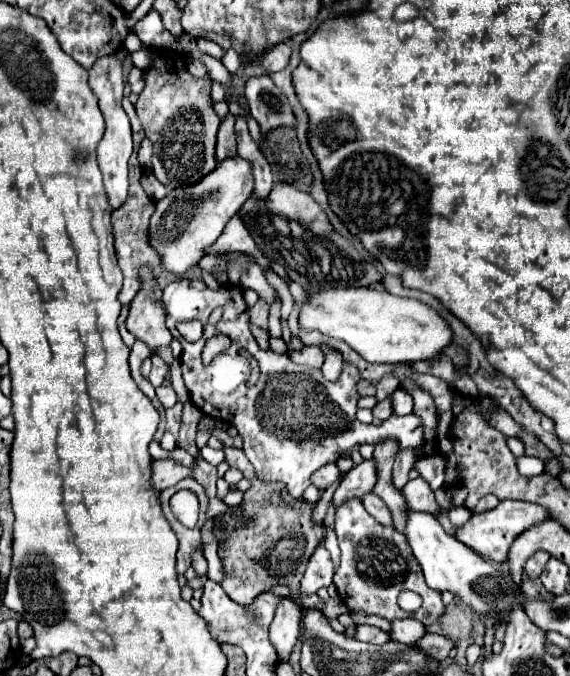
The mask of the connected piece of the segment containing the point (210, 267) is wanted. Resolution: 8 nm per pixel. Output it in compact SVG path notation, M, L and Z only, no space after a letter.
M228 253L228 255L220 255L220 257L214 257L214 255L206 255L198 261L198 267L200 269L206 269L206 271L220 271L220 273L226 273L228 275L228 281L234 283L234 285L240 285L240 271L246 269L248 261L242 253Z

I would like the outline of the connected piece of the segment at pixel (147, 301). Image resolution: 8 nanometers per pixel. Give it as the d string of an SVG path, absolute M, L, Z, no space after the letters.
M140 267L140 289L130 303L126 329L154 351L170 345L172 335L166 327L166 309L162 303L162 289L156 283L152 269Z

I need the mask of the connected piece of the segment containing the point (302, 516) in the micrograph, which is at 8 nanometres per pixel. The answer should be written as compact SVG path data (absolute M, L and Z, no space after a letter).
M224 447L224 453L230 467L238 467L250 481L251 488L244 493L242 499L243 518L247 523L242 524L241 519L226 513L216 517L227 529L234 529L232 535L221 537L217 551L224 565L224 579L220 581L222 589L236 603L252 603L254 597L268 591L270 587L286 585L290 587L290 597L296 603L322 611L324 601L318 595L300 595L300 579L304 575L306 563L324 537L324 525L312 521L312 511L316 505L290 497L286 487L280 487L280 483L264 485L262 481L256 481L254 469L242 449Z

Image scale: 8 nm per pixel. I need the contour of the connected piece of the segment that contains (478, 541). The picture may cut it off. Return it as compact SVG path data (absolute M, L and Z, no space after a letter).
M500 501L496 509L488 511L488 513L480 513L480 515L472 515L470 521L460 527L456 531L456 537L472 547L476 553L480 553L482 557L490 559L492 563L502 563L508 559L508 551L510 551L510 545L512 541L522 535L526 529L530 529L532 525L538 525L542 521L550 519L550 513L542 507L542 505L536 505L536 503L526 503L526 501Z

